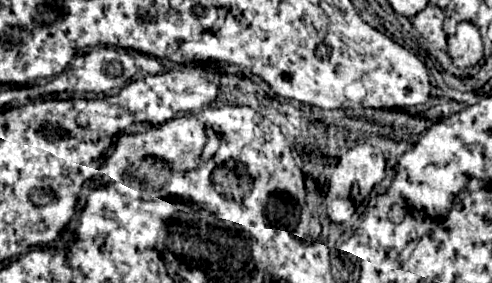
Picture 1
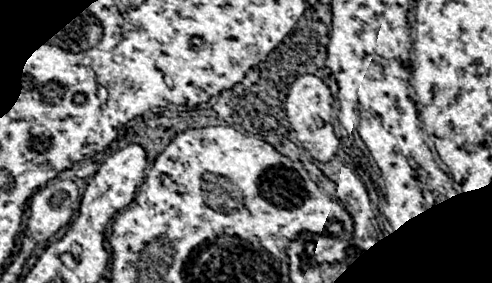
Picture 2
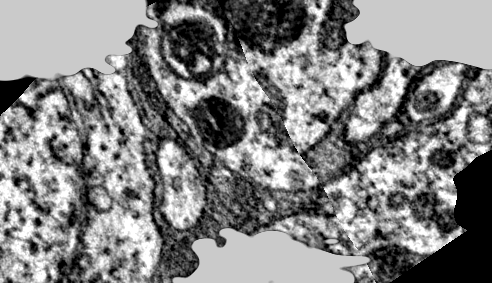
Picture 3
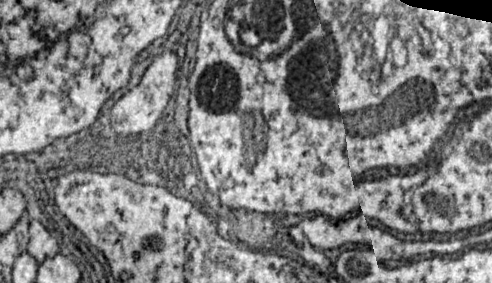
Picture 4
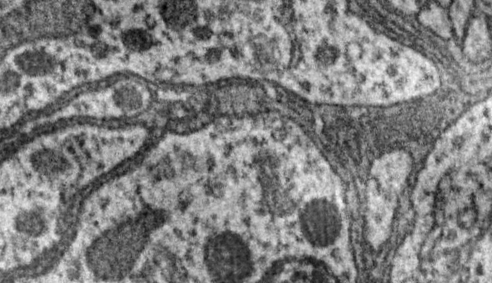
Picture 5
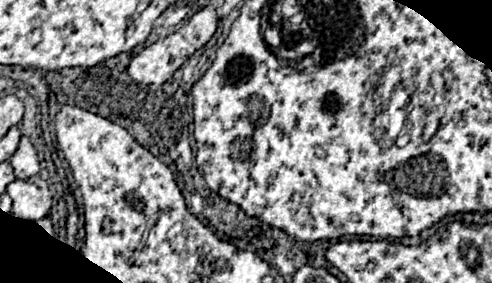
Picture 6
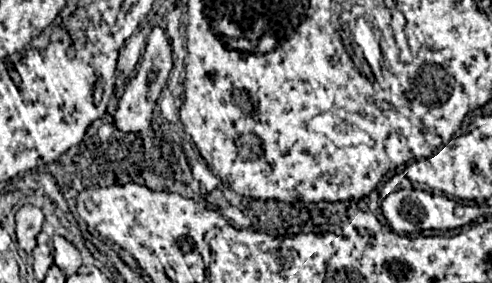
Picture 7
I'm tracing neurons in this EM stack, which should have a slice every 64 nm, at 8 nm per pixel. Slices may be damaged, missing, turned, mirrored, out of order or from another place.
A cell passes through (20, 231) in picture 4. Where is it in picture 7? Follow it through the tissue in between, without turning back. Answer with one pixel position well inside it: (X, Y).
(42, 253)

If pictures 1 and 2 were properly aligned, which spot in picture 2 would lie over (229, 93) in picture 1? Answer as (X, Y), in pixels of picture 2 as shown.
(161, 137)

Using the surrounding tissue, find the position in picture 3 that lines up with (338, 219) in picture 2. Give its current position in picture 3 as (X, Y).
(177, 48)

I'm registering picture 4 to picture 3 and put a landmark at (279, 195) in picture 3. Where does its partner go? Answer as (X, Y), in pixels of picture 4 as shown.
(200, 182)

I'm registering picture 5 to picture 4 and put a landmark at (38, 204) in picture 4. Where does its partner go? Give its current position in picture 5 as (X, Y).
(453, 53)

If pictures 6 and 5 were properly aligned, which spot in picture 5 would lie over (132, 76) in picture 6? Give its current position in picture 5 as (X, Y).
(399, 151)

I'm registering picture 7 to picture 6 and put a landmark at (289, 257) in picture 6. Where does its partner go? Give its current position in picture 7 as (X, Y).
(343, 218)

